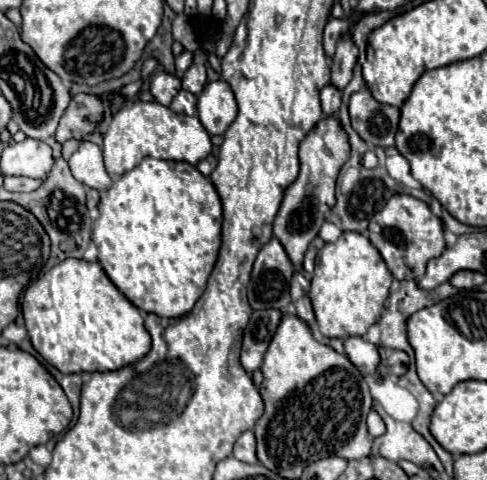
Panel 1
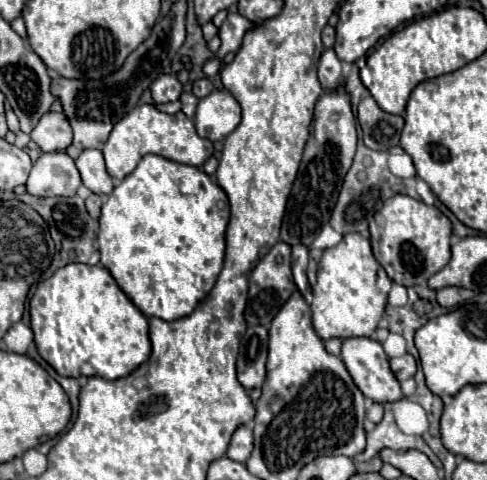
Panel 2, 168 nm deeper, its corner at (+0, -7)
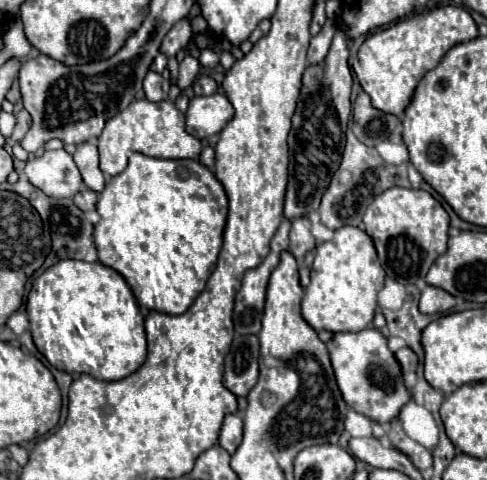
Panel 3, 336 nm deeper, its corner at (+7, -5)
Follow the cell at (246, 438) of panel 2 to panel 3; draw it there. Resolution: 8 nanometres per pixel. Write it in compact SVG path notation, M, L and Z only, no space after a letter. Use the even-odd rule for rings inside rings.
M226 415L222 429L220 429L220 439L218 445L224 447L228 453L234 453L236 447L242 441L242 417L238 415Z

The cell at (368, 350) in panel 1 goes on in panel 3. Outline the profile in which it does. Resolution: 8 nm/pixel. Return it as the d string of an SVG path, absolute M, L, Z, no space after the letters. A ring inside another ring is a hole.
M364 329L358 333L336 333L326 345L330 351L338 387L348 407L358 413L364 413L366 417L378 423L386 423L398 417L400 407L410 401L410 395L404 387L400 365L390 353L382 333L378 329Z

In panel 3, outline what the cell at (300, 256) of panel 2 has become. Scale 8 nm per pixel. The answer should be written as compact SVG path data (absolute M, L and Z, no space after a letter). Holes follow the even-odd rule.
M302 217L292 221L288 251L300 261L306 255L306 251L310 251L312 247L314 247L314 237L310 235L310 219Z

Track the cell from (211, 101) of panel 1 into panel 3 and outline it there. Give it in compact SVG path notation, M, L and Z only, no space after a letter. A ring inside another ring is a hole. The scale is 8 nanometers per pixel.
M214 93L208 97L192 97L186 111L186 129L198 139L220 133L222 127L232 119L234 109L226 95Z

